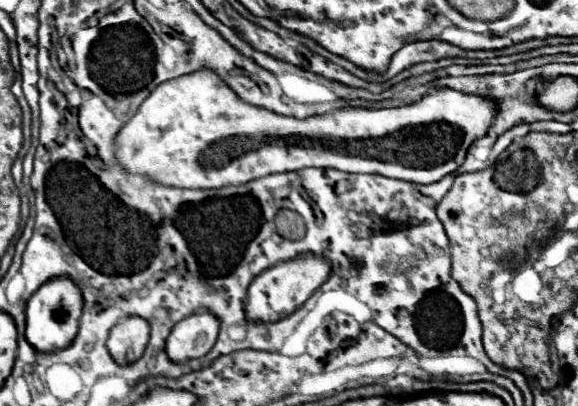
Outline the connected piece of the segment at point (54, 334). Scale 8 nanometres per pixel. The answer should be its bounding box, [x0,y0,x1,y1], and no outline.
[26,278,82,354]

